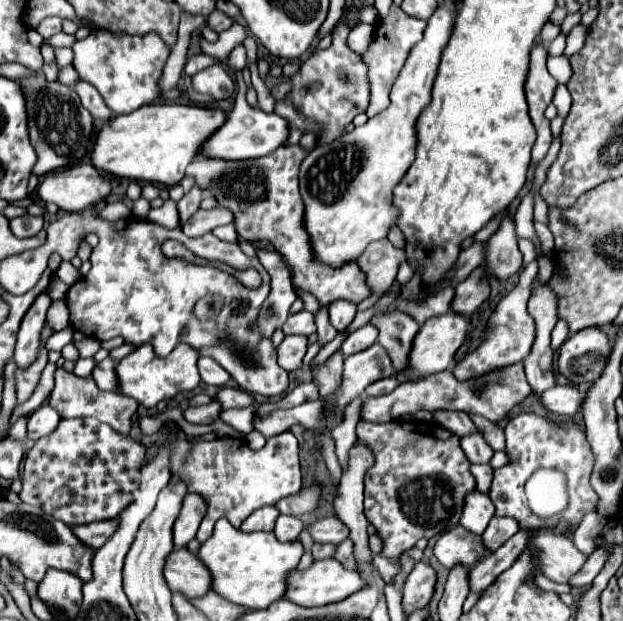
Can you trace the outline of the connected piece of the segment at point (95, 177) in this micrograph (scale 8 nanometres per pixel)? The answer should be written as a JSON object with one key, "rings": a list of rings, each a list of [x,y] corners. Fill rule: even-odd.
{"rings":[[[80,162],[40,176],[36,192],[42,202],[52,202],[64,212],[80,212],[108,196],[110,180],[92,164]]]}

